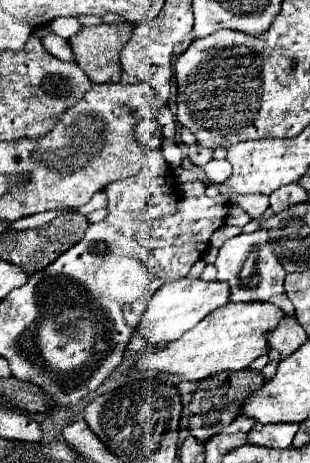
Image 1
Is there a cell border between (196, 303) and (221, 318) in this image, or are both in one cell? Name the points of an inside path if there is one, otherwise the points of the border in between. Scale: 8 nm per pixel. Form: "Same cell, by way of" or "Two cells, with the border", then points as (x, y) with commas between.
Two cells, with the border (168, 343), (180, 339), (180, 337), (184, 336), (184, 333), (193, 329), (212, 311), (231, 302)

